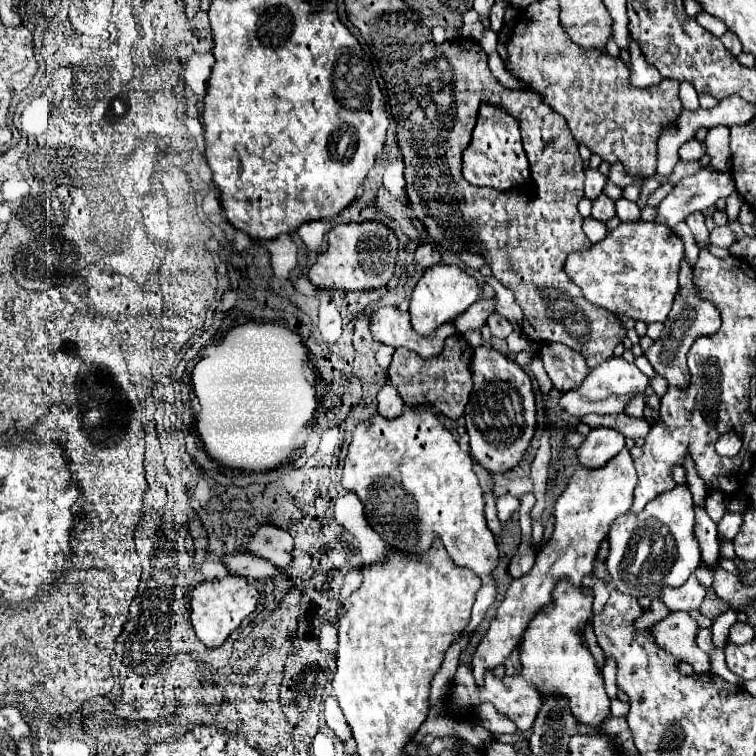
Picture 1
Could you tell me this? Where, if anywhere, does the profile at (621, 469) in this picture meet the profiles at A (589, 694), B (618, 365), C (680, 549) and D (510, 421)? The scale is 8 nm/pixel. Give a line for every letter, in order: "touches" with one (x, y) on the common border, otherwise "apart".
A: touches (546, 605)
B: apart
C: touches (613, 520)
D: apart

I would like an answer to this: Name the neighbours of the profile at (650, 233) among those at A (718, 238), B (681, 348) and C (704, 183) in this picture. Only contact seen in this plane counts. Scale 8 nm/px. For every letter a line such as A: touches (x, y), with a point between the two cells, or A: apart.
A: apart
B: touches (677, 290)
C: touches (663, 224)

